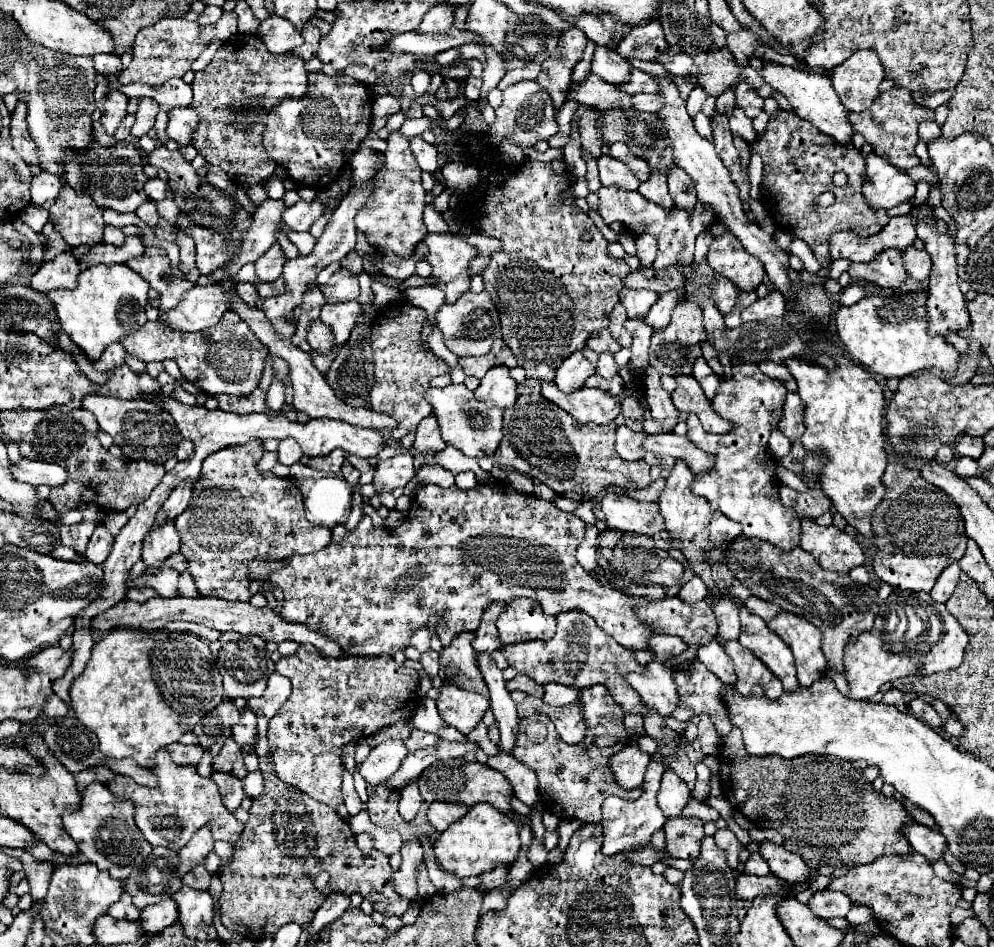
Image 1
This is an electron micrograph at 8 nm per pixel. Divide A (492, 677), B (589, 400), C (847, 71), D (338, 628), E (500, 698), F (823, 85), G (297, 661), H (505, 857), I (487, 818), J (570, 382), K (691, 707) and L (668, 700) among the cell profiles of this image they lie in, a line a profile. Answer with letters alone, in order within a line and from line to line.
A E
B
C
D
F
G
H I
J
K
L

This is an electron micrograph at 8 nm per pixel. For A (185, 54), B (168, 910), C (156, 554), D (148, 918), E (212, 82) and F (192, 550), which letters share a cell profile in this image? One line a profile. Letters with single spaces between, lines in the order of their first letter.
A
B D
C
E
F

